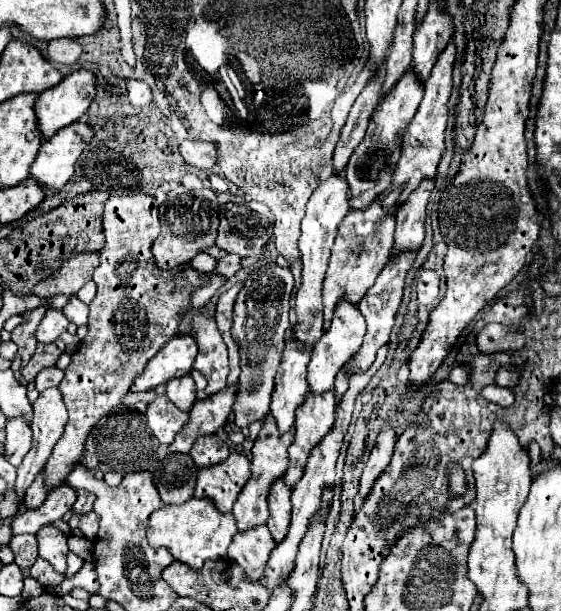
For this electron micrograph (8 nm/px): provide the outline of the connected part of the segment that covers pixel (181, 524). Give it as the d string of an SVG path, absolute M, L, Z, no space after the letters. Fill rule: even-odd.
M192 497L182 505L164 505L150 515L148 521L148 543L152 547L168 547L176 561L190 565L200 571L206 561L216 561L226 557L226 549L236 535L236 519L232 513L216 511L210 499Z

